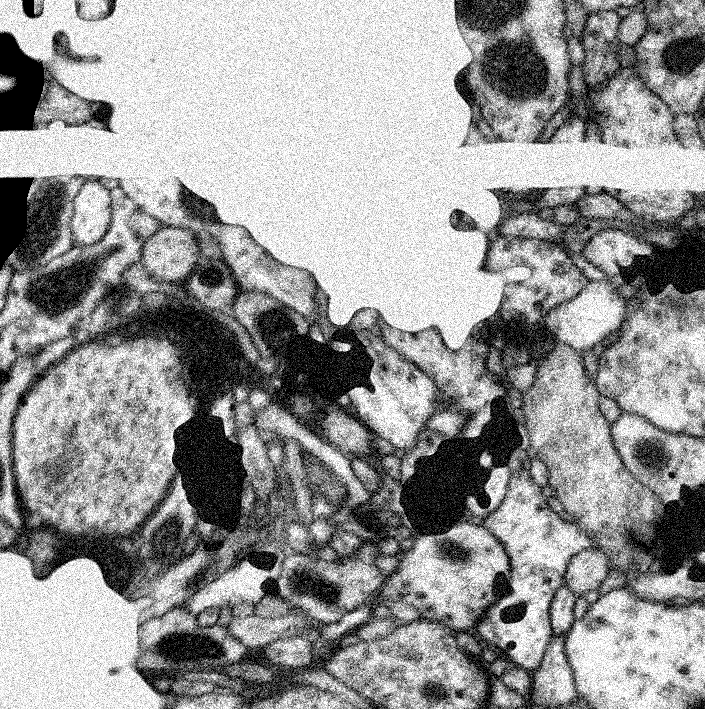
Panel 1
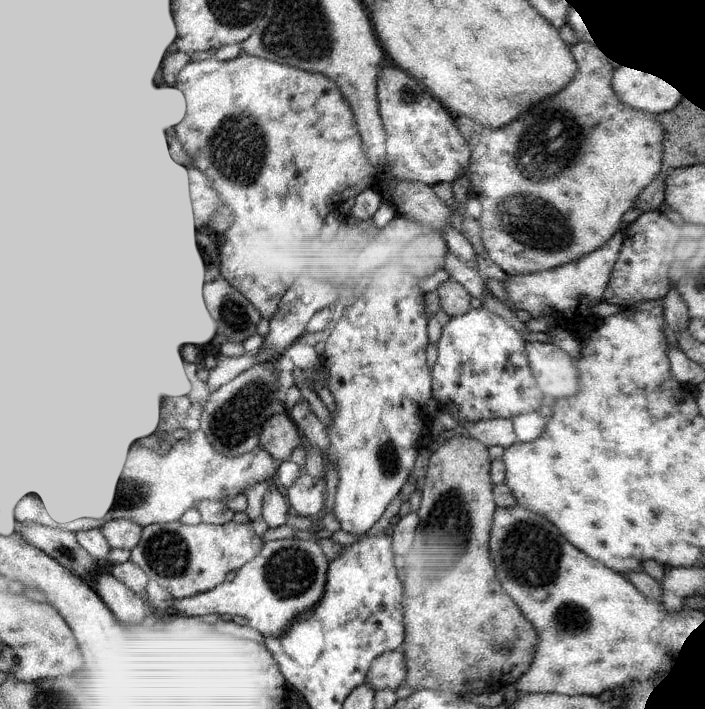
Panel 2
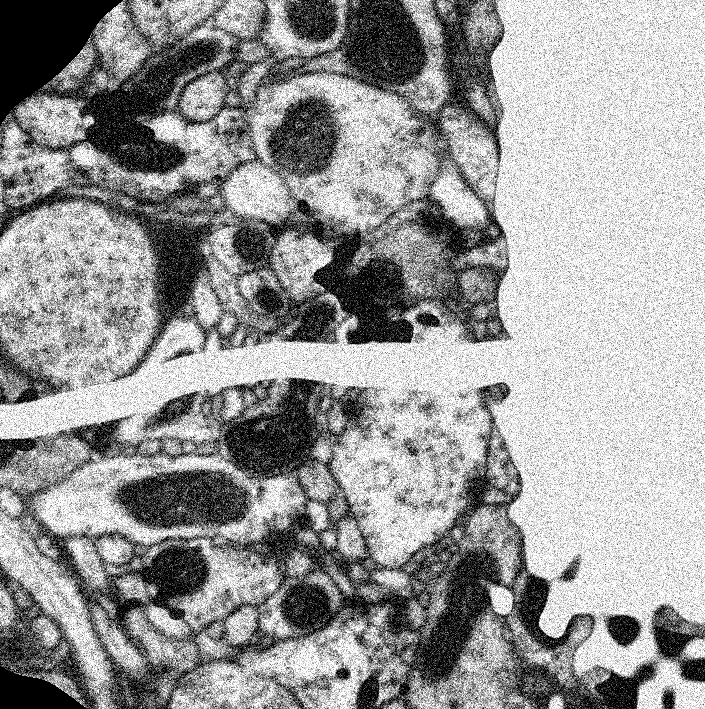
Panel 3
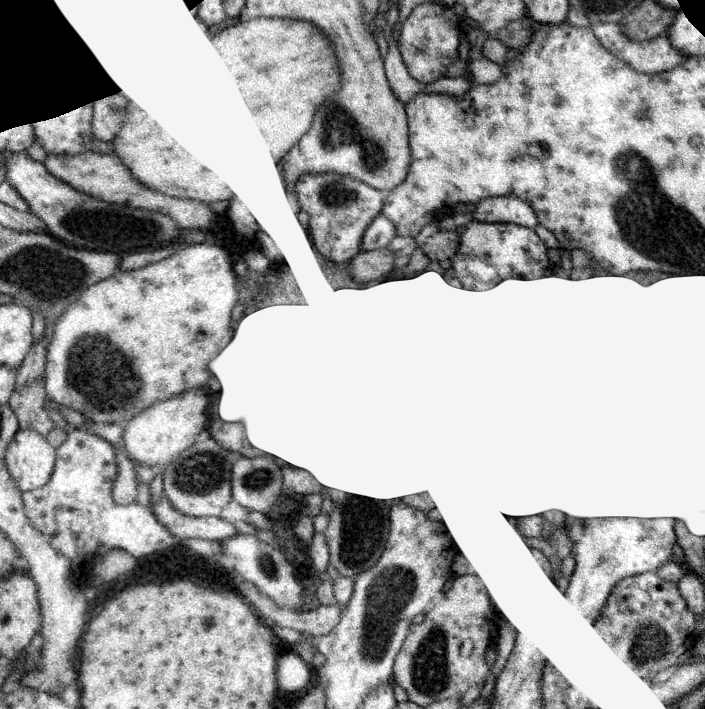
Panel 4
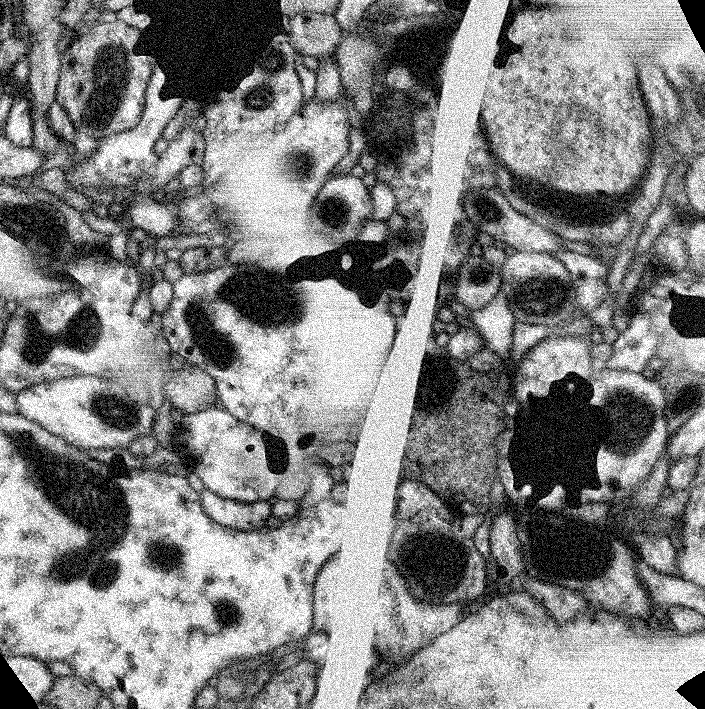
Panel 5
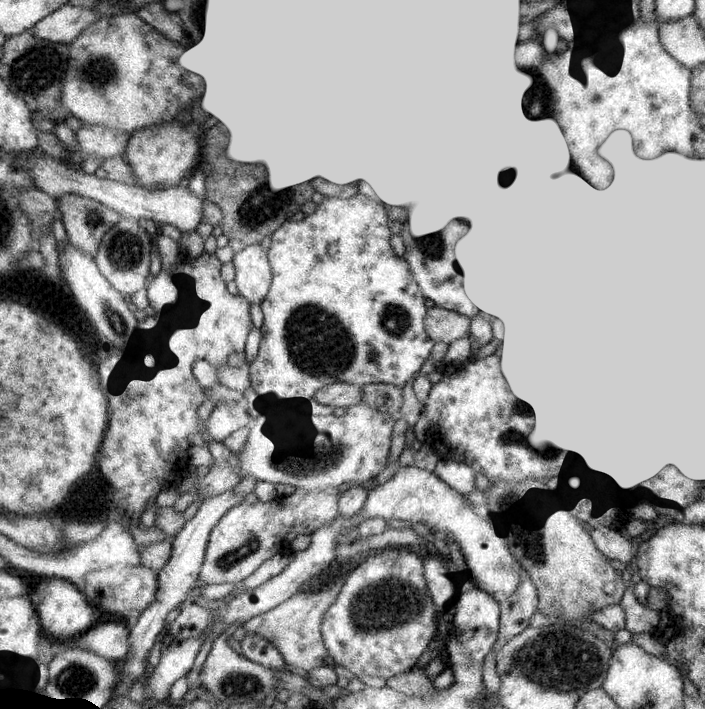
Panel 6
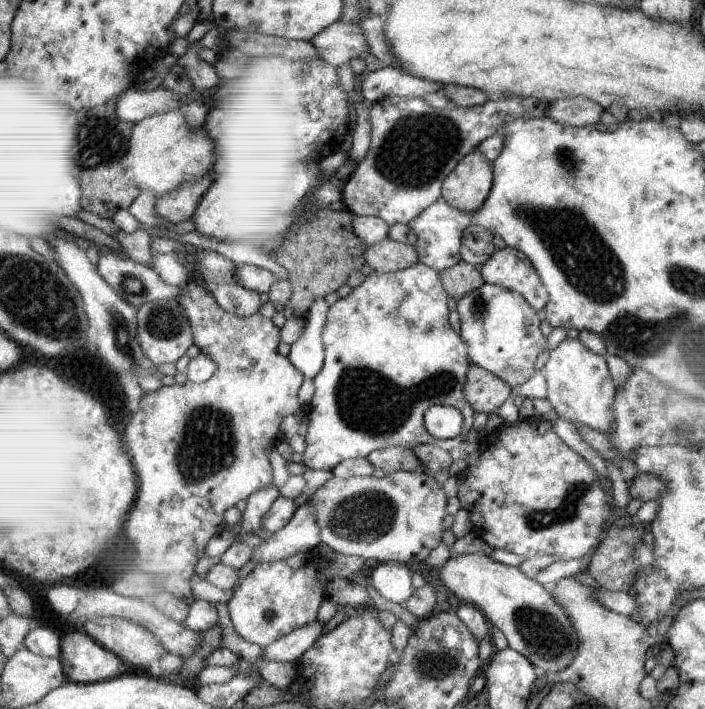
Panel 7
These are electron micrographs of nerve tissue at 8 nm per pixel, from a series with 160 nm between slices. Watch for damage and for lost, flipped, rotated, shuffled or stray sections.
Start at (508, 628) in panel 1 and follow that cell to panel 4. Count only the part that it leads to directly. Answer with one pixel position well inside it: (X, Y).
(616, 530)

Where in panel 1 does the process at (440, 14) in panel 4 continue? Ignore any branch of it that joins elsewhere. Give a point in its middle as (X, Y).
(599, 38)

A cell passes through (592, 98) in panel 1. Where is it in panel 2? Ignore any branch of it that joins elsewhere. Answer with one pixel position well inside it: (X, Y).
(631, 469)

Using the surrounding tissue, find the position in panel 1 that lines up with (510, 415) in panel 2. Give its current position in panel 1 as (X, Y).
(583, 320)

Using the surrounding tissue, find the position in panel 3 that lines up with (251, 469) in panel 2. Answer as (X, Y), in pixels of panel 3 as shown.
(270, 499)

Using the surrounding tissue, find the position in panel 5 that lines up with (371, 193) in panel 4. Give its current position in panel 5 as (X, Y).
(401, 555)

